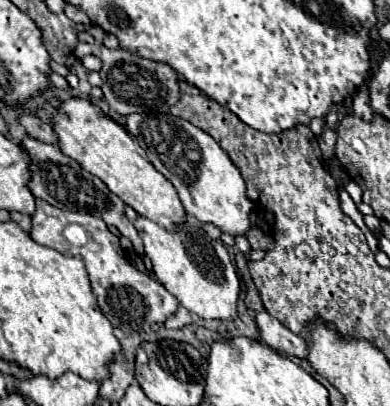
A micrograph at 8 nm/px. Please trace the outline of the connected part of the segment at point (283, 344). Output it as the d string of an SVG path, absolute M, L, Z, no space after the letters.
M263 312L255 314L255 324L259 328L259 336L265 344L269 344L271 348L285 352L289 356L297 356L297 358L307 358L307 344L301 336L293 334L289 328L285 328L275 316Z

